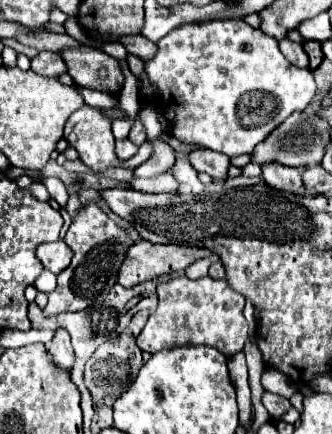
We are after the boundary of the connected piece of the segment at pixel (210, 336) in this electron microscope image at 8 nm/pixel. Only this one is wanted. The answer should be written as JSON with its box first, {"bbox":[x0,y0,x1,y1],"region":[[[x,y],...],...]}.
{"bbox":[138,276,248,356],"region":[[[186,276],[170,278],[156,286],[158,308],[150,314],[142,334],[138,336],[138,346],[144,352],[158,352],[164,348],[186,346],[186,344],[206,344],[218,348],[224,356],[234,356],[240,352],[248,340],[248,324],[242,314],[244,298],[234,292],[226,280],[214,280],[210,276],[190,280]]]}

